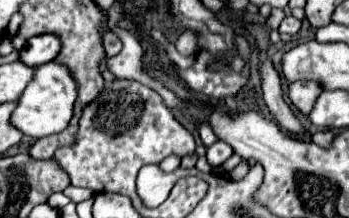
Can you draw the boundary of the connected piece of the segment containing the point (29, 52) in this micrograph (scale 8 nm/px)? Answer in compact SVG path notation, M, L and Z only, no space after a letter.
M53 34L33 36L27 40L23 50L19 52L19 62L31 68L37 68L39 64L51 62L57 56L57 50L61 50L61 44L57 42L57 38L53 38Z

